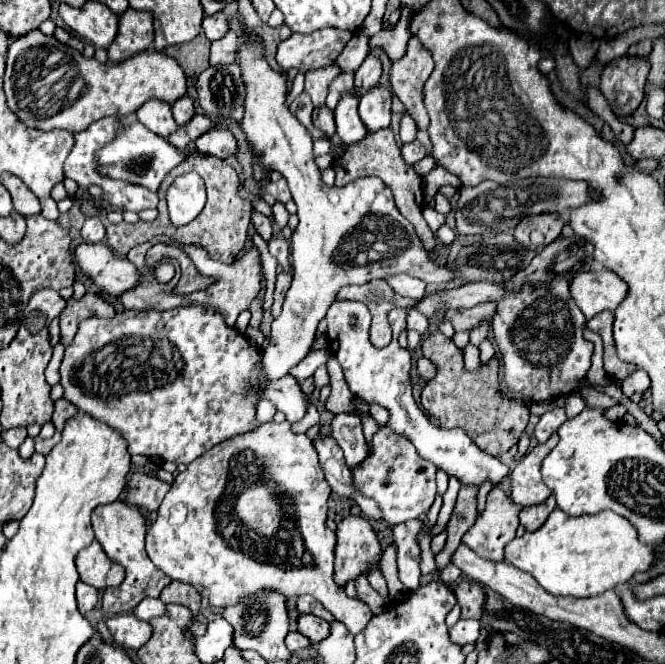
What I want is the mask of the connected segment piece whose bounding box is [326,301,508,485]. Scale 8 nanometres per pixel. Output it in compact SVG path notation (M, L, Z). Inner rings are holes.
M334 301L332 303L332 307L326 313L328 339L330 339L330 349L344 371L346 383L350 385L352 393L360 395L368 403L378 403L386 407L390 411L388 425L392 425L396 433L408 437L424 459L432 461L436 467L444 469L448 475L456 475L462 485L470 485L470 483L482 485L482 481L486 479L490 479L492 483L500 483L508 475L508 467L498 457L492 457L480 451L462 429L436 429L432 421L428 419L428 415L416 405L412 397L410 351L398 345L398 335L406 329L406 315L408 315L408 309L392 309L388 313L388 321L392 327L392 343L384 349L378 349L370 341L372 315L368 307L360 301ZM352 315L356 317L356 327L352 327L350 323Z

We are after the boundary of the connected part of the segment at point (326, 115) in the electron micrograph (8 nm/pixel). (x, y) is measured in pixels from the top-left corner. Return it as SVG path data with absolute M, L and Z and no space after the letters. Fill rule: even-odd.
M316 107L312 113L312 123L324 131L326 135L334 135L336 133L336 125L334 125L334 115L328 107Z

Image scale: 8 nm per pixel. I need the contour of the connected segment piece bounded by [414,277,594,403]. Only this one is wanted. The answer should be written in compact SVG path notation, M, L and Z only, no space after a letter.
M558 277L546 287L524 285L518 293L506 293L496 282L466 283L456 289L444 289L424 295L416 301L414 309L432 317L444 309L474 307L478 303L498 301L496 315L492 319L494 341L500 353L502 381L506 393L532 403L558 399L578 391L578 383L584 381L590 369L590 357L594 345L584 339L586 317L576 307L568 291L568 279Z

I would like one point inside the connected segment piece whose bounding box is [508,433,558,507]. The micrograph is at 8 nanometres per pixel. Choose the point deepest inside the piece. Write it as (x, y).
(528, 488)

